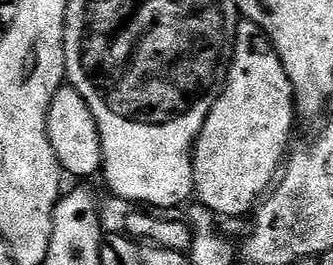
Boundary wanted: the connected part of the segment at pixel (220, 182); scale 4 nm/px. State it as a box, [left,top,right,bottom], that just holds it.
[191,19,297,218]

